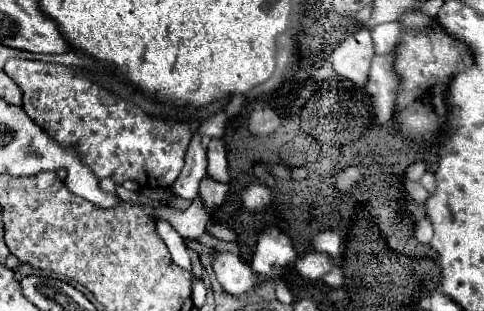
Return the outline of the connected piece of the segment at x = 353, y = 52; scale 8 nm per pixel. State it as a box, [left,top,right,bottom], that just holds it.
[330,25,372,85]

